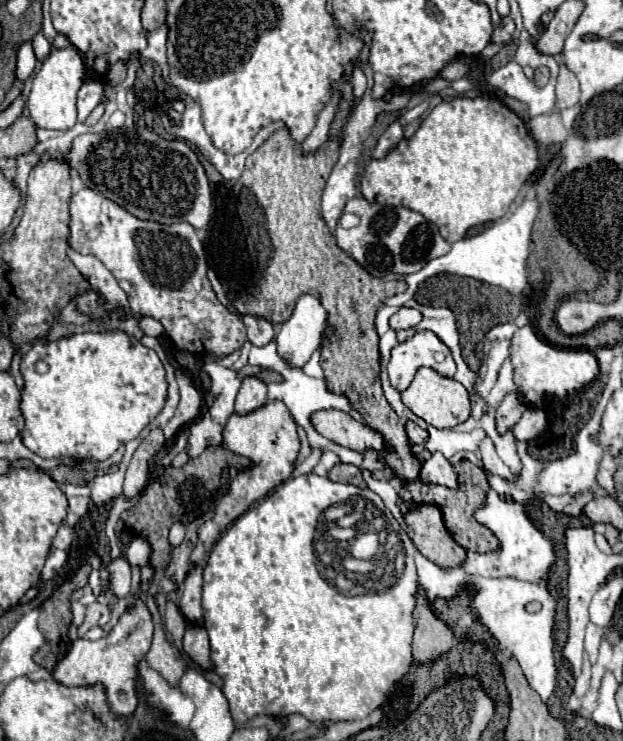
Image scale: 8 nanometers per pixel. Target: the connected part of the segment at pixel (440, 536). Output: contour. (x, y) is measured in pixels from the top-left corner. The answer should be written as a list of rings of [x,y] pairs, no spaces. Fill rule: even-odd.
[[[418,506],[404,514],[408,524],[408,536],[414,546],[440,566],[458,566],[466,558],[466,550],[458,546],[446,532],[440,508]]]

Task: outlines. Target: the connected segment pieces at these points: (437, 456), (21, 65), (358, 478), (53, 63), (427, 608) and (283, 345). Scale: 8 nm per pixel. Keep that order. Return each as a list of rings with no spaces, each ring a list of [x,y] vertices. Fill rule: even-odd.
[[[434,452],[432,458],[422,464],[418,478],[426,484],[440,484],[446,488],[456,488],[456,472],[452,464],[440,452]]]
[[[26,42],[17,52],[16,77],[20,82],[26,82],[34,72],[34,68],[36,68],[36,58],[32,52],[32,44]]]
[[[336,464],[330,472],[328,478],[334,482],[344,482],[344,484],[354,484],[358,488],[366,488],[366,482],[362,478],[360,468],[352,466],[352,464]]]
[[[74,46],[52,50],[50,56],[42,62],[40,70],[32,80],[32,90],[28,94],[28,112],[38,128],[68,130],[76,124],[76,94],[86,78],[86,66]]]
[[[418,588],[418,604],[414,610],[414,622],[416,622],[416,632],[412,642],[414,662],[436,660],[440,658],[440,654],[446,654],[452,648],[454,632],[444,620],[440,620],[434,614],[422,588]]]
[[[312,294],[300,296],[290,320],[286,320],[276,334],[280,356],[294,366],[304,366],[320,346],[326,326],[328,314],[320,298]]]

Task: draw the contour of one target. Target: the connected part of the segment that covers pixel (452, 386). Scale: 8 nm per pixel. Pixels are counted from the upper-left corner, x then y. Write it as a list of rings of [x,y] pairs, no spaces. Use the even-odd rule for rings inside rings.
[[[420,368],[416,372],[416,378],[408,386],[408,390],[402,392],[402,402],[416,416],[420,416],[422,420],[426,420],[436,428],[452,428],[470,416],[470,400],[468,400],[466,388],[454,378],[446,378],[432,368]]]

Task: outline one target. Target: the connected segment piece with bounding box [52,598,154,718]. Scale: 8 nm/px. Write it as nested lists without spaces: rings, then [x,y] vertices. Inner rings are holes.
[[[138,598],[134,602],[134,606],[130,606],[122,618],[118,620],[118,624],[112,628],[112,632],[96,642],[84,640],[84,638],[76,638],[66,656],[56,664],[56,672],[52,672],[52,676],[66,684],[66,686],[84,686],[84,684],[102,684],[106,688],[106,696],[108,702],[112,706],[112,710],[118,716],[132,716],[132,712],[136,710],[138,704],[138,696],[136,696],[136,664],[146,656],[150,642],[152,642],[152,632],[154,632],[154,622],[152,622],[152,614],[146,608],[144,598]]]

